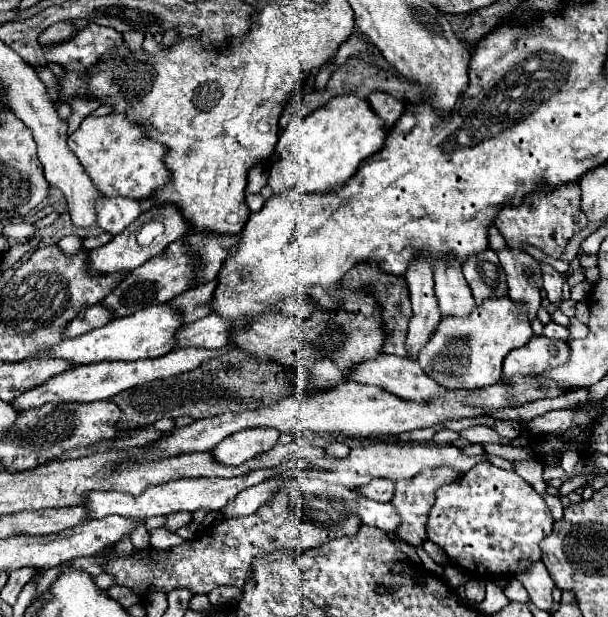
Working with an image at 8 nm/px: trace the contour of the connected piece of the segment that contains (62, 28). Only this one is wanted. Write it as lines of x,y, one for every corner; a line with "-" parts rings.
58,22
56,26
50,26
48,30
44,30
44,32
40,34
38,42
40,42
40,46
50,48
50,46
54,46
54,44
70,38
72,34
74,34
74,26
72,26
70,22

